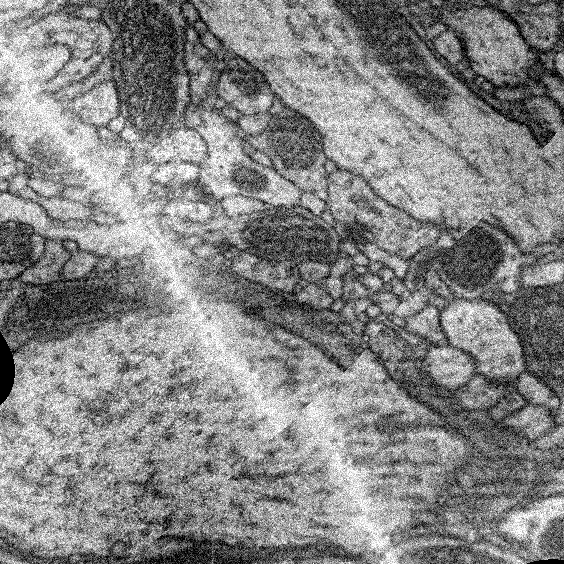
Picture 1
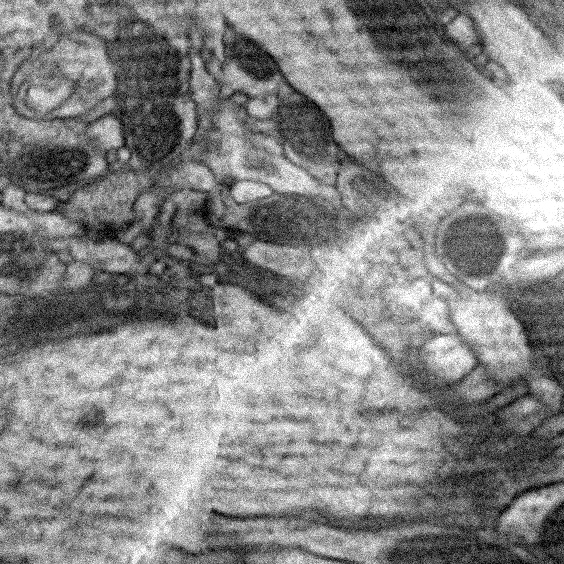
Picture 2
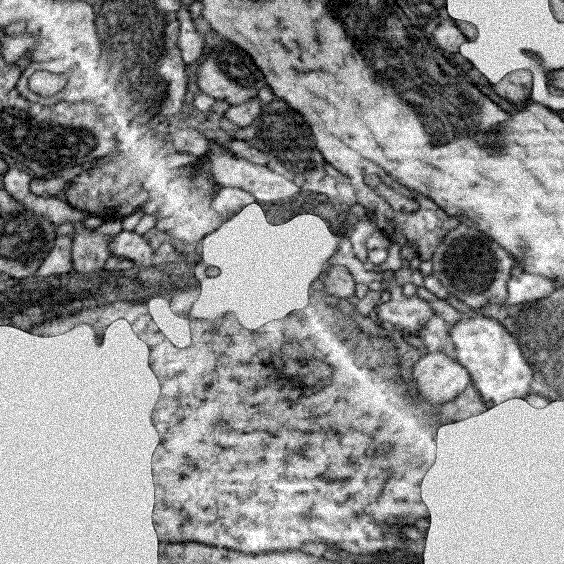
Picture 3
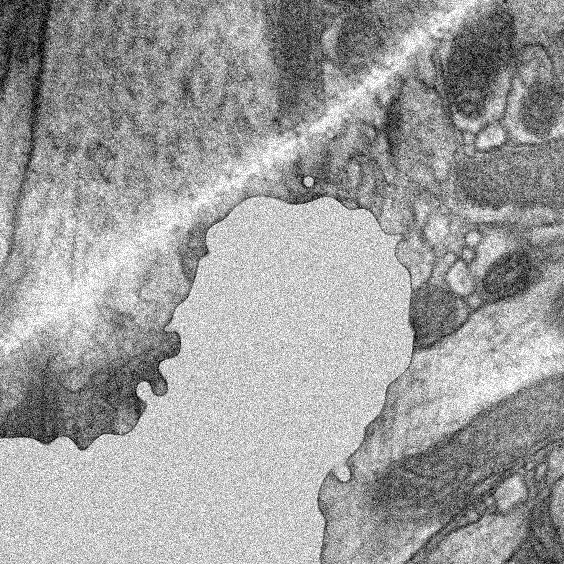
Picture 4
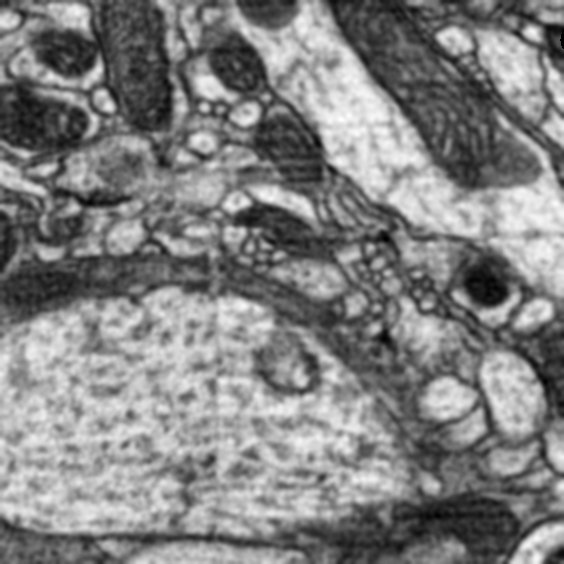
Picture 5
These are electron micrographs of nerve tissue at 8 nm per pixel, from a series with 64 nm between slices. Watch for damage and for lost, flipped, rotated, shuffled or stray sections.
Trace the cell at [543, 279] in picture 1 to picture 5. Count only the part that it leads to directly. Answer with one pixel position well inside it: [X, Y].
[539, 312]

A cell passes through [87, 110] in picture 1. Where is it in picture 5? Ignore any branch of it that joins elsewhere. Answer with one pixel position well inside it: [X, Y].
[103, 101]

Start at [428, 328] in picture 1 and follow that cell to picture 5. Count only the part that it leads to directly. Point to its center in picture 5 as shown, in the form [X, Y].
[466, 362]

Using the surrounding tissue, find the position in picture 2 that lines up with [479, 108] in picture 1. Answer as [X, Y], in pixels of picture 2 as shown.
[493, 97]

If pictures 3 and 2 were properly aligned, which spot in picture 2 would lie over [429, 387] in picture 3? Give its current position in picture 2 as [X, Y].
[434, 370]

